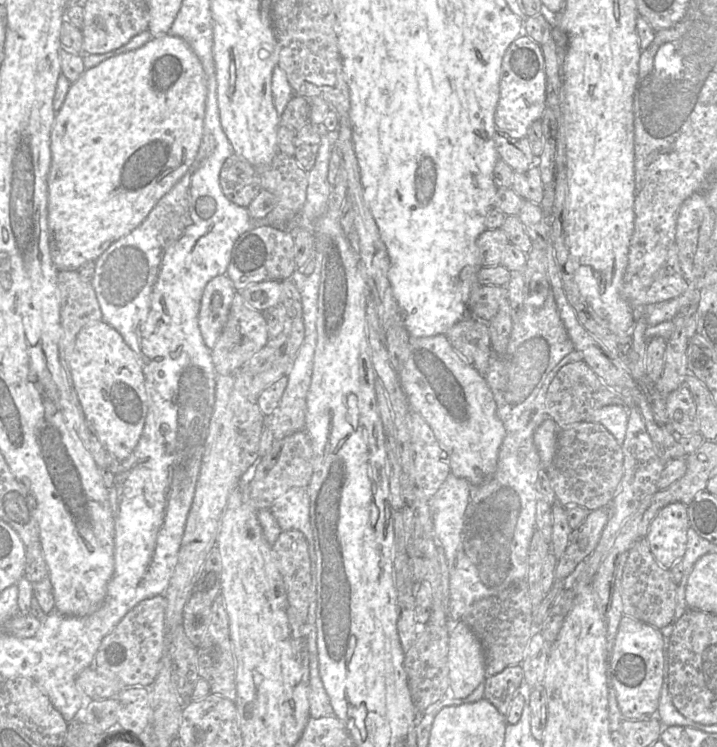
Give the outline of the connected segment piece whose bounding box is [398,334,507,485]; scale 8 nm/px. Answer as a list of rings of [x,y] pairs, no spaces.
[[[446,334],[410,337],[408,356],[398,375],[411,411],[425,420],[446,453],[450,473],[473,485],[488,481],[496,472],[499,452],[507,432],[497,416],[497,406],[485,378],[452,347]]]

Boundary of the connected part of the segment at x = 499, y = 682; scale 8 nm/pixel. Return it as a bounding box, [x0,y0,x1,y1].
[484,665,525,716]

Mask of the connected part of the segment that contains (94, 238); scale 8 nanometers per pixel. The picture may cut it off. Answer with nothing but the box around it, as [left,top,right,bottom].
[48,34,207,271]

